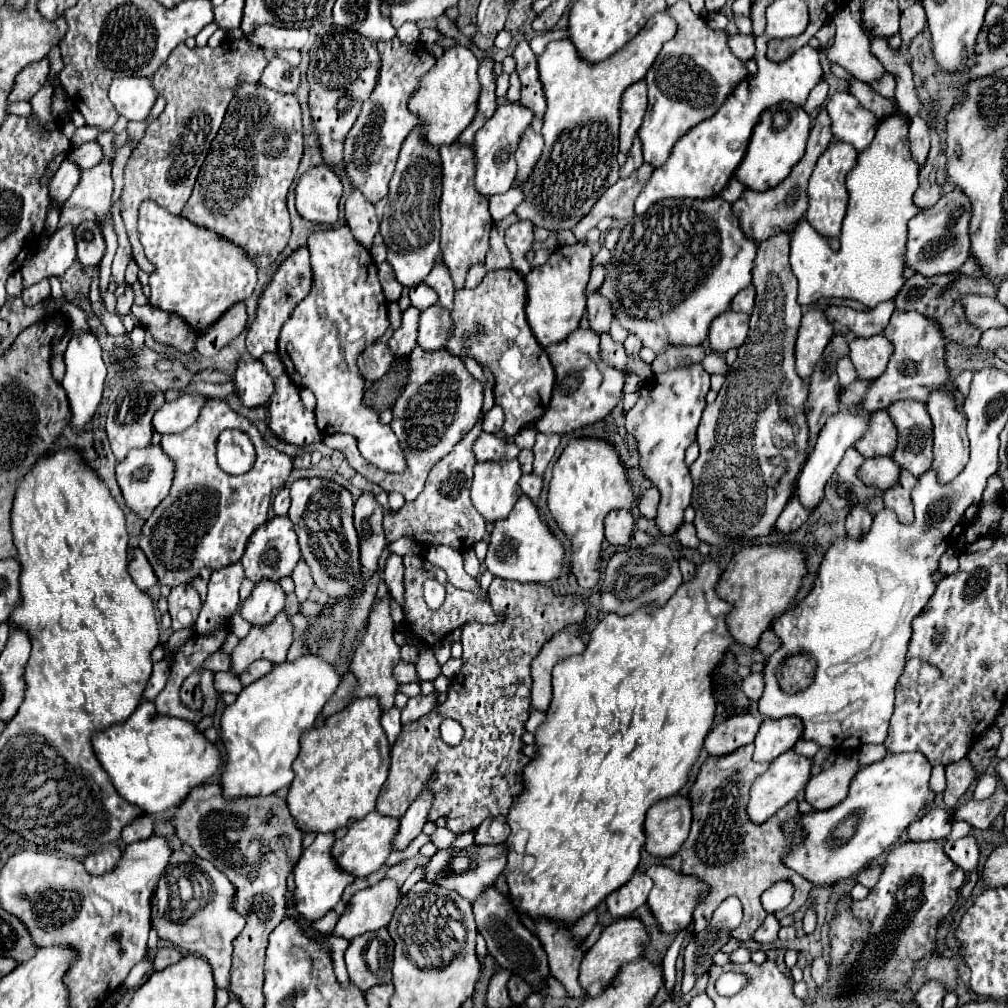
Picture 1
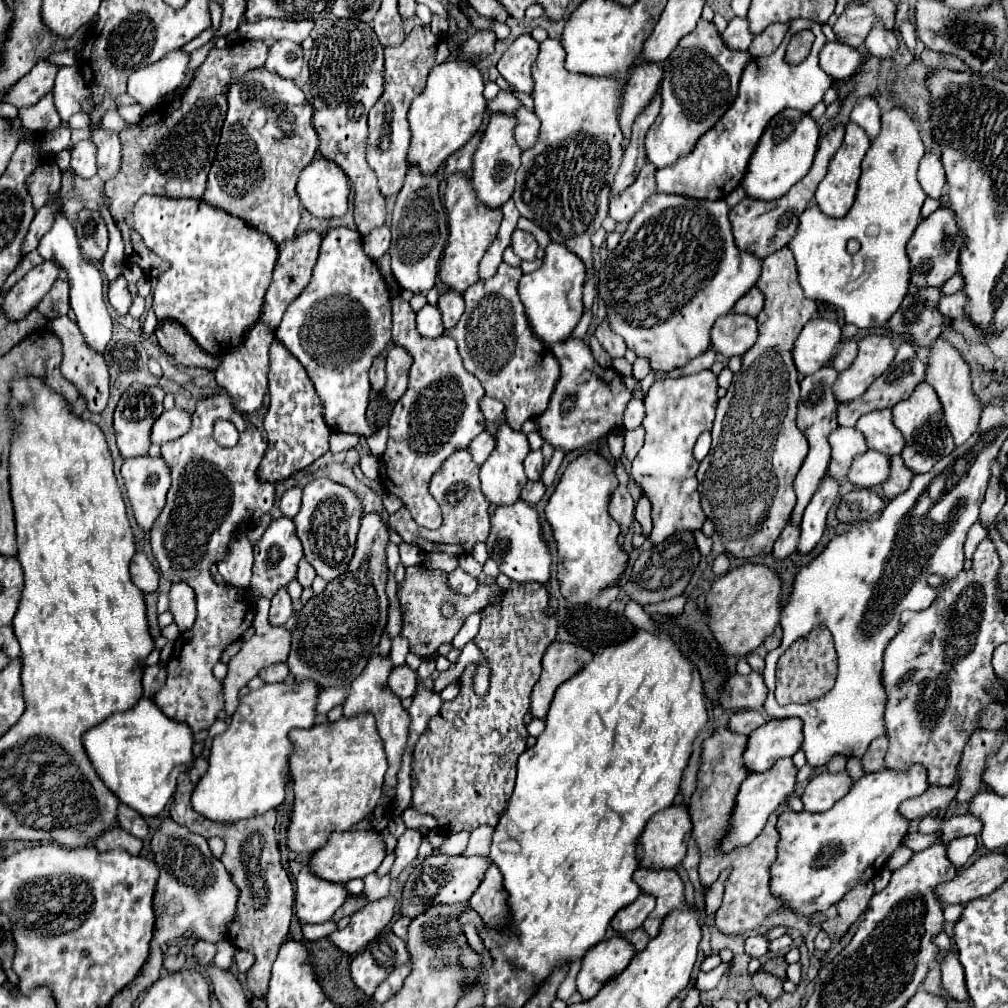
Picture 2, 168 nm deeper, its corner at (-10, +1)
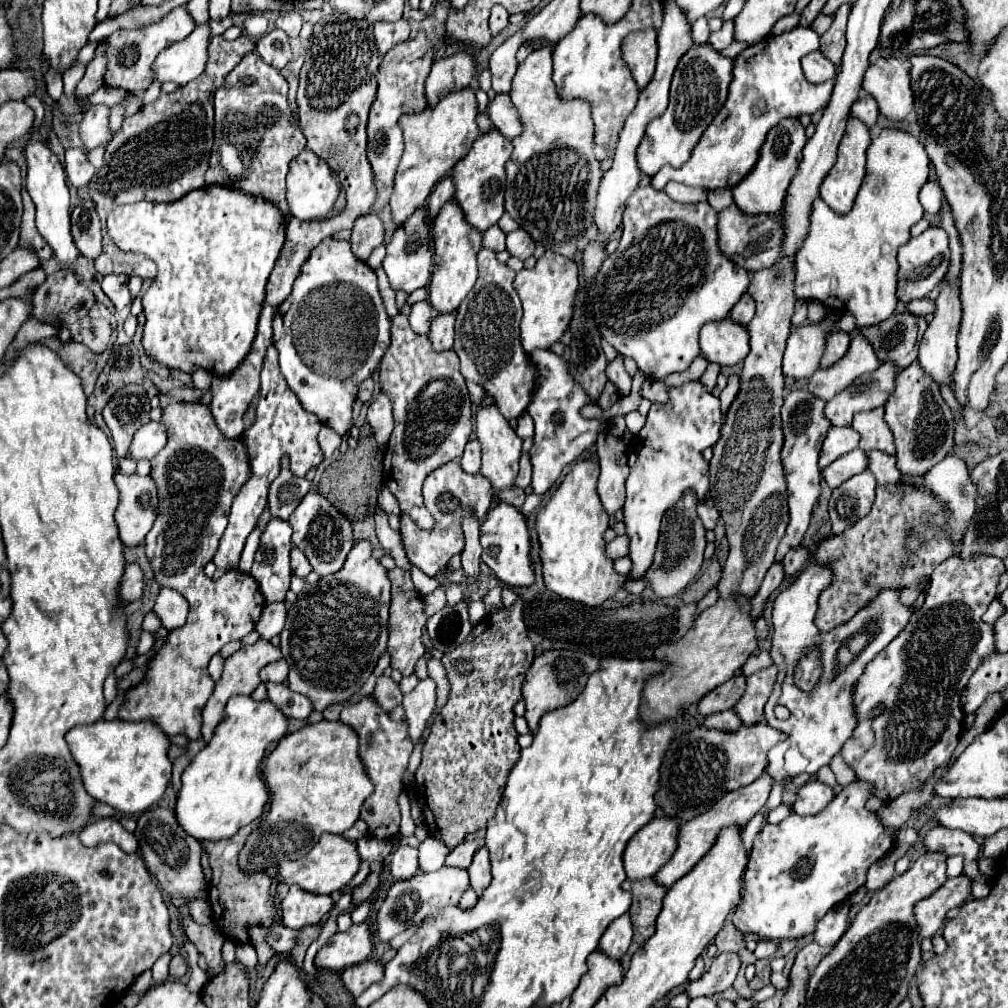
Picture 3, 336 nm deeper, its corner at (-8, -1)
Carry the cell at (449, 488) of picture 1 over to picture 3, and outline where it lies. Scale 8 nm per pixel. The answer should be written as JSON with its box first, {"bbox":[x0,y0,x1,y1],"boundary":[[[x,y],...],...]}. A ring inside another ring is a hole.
{"bbox":[400,460,492,576],"boundary":[[[454,460],[450,464],[444,464],[442,468],[436,468],[430,474],[430,480],[422,486],[424,504],[434,516],[434,528],[422,530],[416,524],[410,524],[410,518],[400,518],[400,536],[408,554],[408,560],[418,566],[424,574],[436,576],[438,572],[446,570],[450,558],[454,554],[460,554],[464,550],[464,534],[462,534],[462,514],[466,506],[474,506],[482,516],[488,510],[488,504],[492,500],[492,488],[490,482],[482,474],[466,474],[460,464]]]}

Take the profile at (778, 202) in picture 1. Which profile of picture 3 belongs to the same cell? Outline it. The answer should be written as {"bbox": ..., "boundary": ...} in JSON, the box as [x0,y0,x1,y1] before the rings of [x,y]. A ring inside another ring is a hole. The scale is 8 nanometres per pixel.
{"bbox":[718,204,782,272],"boundary":[[[734,204],[720,210],[718,214],[718,248],[736,266],[756,272],[762,268],[772,268],[780,256],[782,240],[782,214],[776,216],[746,216]]]}

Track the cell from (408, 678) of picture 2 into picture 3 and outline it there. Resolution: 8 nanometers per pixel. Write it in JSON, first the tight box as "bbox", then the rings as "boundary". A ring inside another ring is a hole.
{"bbox":[372,676,402,712],"boundary":[[[388,676],[378,678],[372,696],[378,702],[378,706],[382,706],[384,712],[392,712],[392,708],[396,708],[402,702],[402,692],[400,692],[398,682],[394,682]]]}

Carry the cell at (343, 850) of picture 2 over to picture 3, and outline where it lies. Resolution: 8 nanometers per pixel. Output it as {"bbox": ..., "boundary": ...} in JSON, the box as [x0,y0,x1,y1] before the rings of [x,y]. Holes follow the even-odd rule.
{"bbox":[276,834,360,894],"boundary":[[[322,834],[318,844],[306,856],[294,862],[278,864],[276,880],[286,884],[296,884],[312,894],[332,894],[340,890],[344,884],[348,884],[358,872],[358,868],[360,868],[360,854],[356,842],[350,842],[344,836],[336,836],[336,834]]]}

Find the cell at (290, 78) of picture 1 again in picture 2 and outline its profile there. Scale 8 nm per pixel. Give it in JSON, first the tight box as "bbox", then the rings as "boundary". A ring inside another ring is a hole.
{"bbox":[264,40,302,80],"boundary":[[[278,40],[268,52],[264,68],[282,78],[296,80],[302,72],[302,46],[290,40]]]}

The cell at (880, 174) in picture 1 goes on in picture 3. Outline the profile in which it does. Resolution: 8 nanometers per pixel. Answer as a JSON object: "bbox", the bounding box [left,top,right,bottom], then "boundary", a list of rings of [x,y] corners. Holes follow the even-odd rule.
{"bbox":[794,128,930,328],"boundary":[[[886,128],[882,130],[868,148],[868,164],[866,164],[866,178],[862,188],[856,196],[856,204],[846,214],[836,214],[832,208],[826,206],[822,198],[814,200],[812,208],[812,224],[810,236],[796,254],[796,278],[794,278],[794,296],[798,300],[818,300],[826,306],[840,308],[856,316],[858,328],[874,326],[890,318],[896,310],[896,252],[902,244],[910,240],[910,228],[922,220],[924,208],[918,202],[918,192],[926,184],[930,174],[930,160],[926,154],[924,144],[902,130]]]}

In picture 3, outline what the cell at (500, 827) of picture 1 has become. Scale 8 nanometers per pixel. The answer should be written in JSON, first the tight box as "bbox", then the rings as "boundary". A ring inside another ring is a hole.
{"bbox":[446,840,484,868],"boundary":[[[470,840],[470,842],[462,842],[460,846],[456,846],[448,856],[446,856],[446,866],[456,866],[456,868],[468,868],[472,862],[474,852],[478,850],[478,846],[482,846],[484,840]]]}

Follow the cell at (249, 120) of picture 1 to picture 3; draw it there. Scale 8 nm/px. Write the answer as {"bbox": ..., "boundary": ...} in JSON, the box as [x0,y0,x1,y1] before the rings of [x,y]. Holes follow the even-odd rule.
{"bbox":[206,52,304,216],"boundary":[[[256,52],[246,54],[240,64],[226,76],[224,84],[214,92],[214,148],[210,156],[210,168],[206,172],[206,184],[222,184],[226,188],[244,190],[254,196],[262,196],[274,202],[284,216],[288,216],[286,204],[286,174],[288,164],[304,148],[304,136],[290,122],[288,108],[288,82],[274,66],[266,64]]]}

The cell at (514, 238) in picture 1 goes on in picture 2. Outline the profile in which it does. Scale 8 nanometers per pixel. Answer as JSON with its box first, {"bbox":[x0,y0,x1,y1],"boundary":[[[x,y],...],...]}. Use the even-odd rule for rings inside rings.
{"bbox":[512,230,538,260],"boundary":[[[514,230],[512,234],[512,250],[514,254],[518,254],[522,260],[536,260],[536,250],[538,250],[538,242],[530,232],[524,230]]]}

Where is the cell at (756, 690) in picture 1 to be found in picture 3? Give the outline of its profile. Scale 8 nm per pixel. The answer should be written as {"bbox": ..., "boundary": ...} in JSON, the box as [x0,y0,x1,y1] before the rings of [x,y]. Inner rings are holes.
{"bbox":[698,676,746,716],"boundary":[[[744,676],[730,678],[728,682],[720,684],[718,688],[714,688],[710,694],[706,694],[698,702],[698,714],[700,716],[710,716],[710,714],[734,708],[738,698],[744,694],[744,688],[746,688],[746,678]]]}

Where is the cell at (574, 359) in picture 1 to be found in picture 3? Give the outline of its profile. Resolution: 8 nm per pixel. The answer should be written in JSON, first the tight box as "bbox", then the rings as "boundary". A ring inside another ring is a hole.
{"bbox":[526,350,610,496],"boundary":[[[534,350],[530,354],[530,362],[534,362],[534,368],[538,370],[538,382],[534,386],[534,396],[530,400],[530,406],[526,408],[526,412],[534,418],[534,424],[536,424],[534,444],[530,448],[530,460],[532,460],[532,484],[530,486],[536,494],[542,496],[556,482],[564,466],[576,460],[592,444],[596,444],[598,432],[606,430],[610,424],[606,420],[588,420],[580,414],[580,408],[584,404],[590,404],[590,398],[572,380],[560,356],[556,356],[550,350]]]}

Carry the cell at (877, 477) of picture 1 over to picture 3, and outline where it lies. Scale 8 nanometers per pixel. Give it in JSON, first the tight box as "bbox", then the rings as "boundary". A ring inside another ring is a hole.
{"bbox":[822,450,868,488],"boundary":[[[854,450],[846,456],[840,456],[838,460],[834,460],[834,464],[830,464],[828,468],[822,470],[822,478],[826,480],[826,484],[830,488],[838,488],[842,482],[850,480],[852,476],[864,472],[868,466],[868,456],[862,450]]]}

